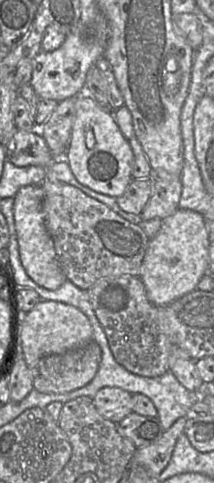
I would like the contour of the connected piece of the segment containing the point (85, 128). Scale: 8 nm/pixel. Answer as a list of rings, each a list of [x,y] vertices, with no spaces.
[[[86,92],[77,96],[71,141],[64,159],[78,182],[102,194],[119,197],[131,180],[134,154],[121,132],[113,112],[102,108]]]

